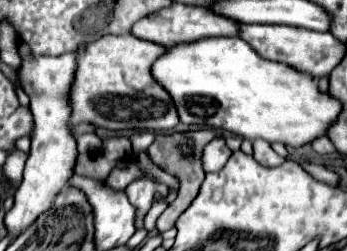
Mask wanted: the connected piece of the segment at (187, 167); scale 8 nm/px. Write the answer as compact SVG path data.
M199 129L199 131L189 131L189 133L173 133L173 135L157 135L155 143L147 149L153 163L157 167L161 167L163 171L175 175L179 179L179 193L177 199L161 213L161 217L157 219L157 231L165 233L167 229L171 229L175 225L175 221L179 219L179 215L193 203L193 199L199 193L199 187L205 179L205 171L201 167L201 151L203 147L215 137L215 133L211 129Z

